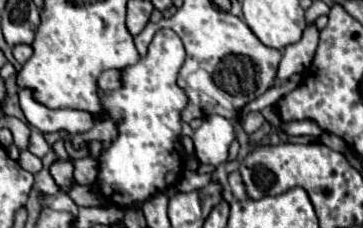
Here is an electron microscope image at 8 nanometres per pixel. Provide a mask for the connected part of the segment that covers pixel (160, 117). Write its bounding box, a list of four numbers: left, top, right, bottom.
[90,29,186,209]

